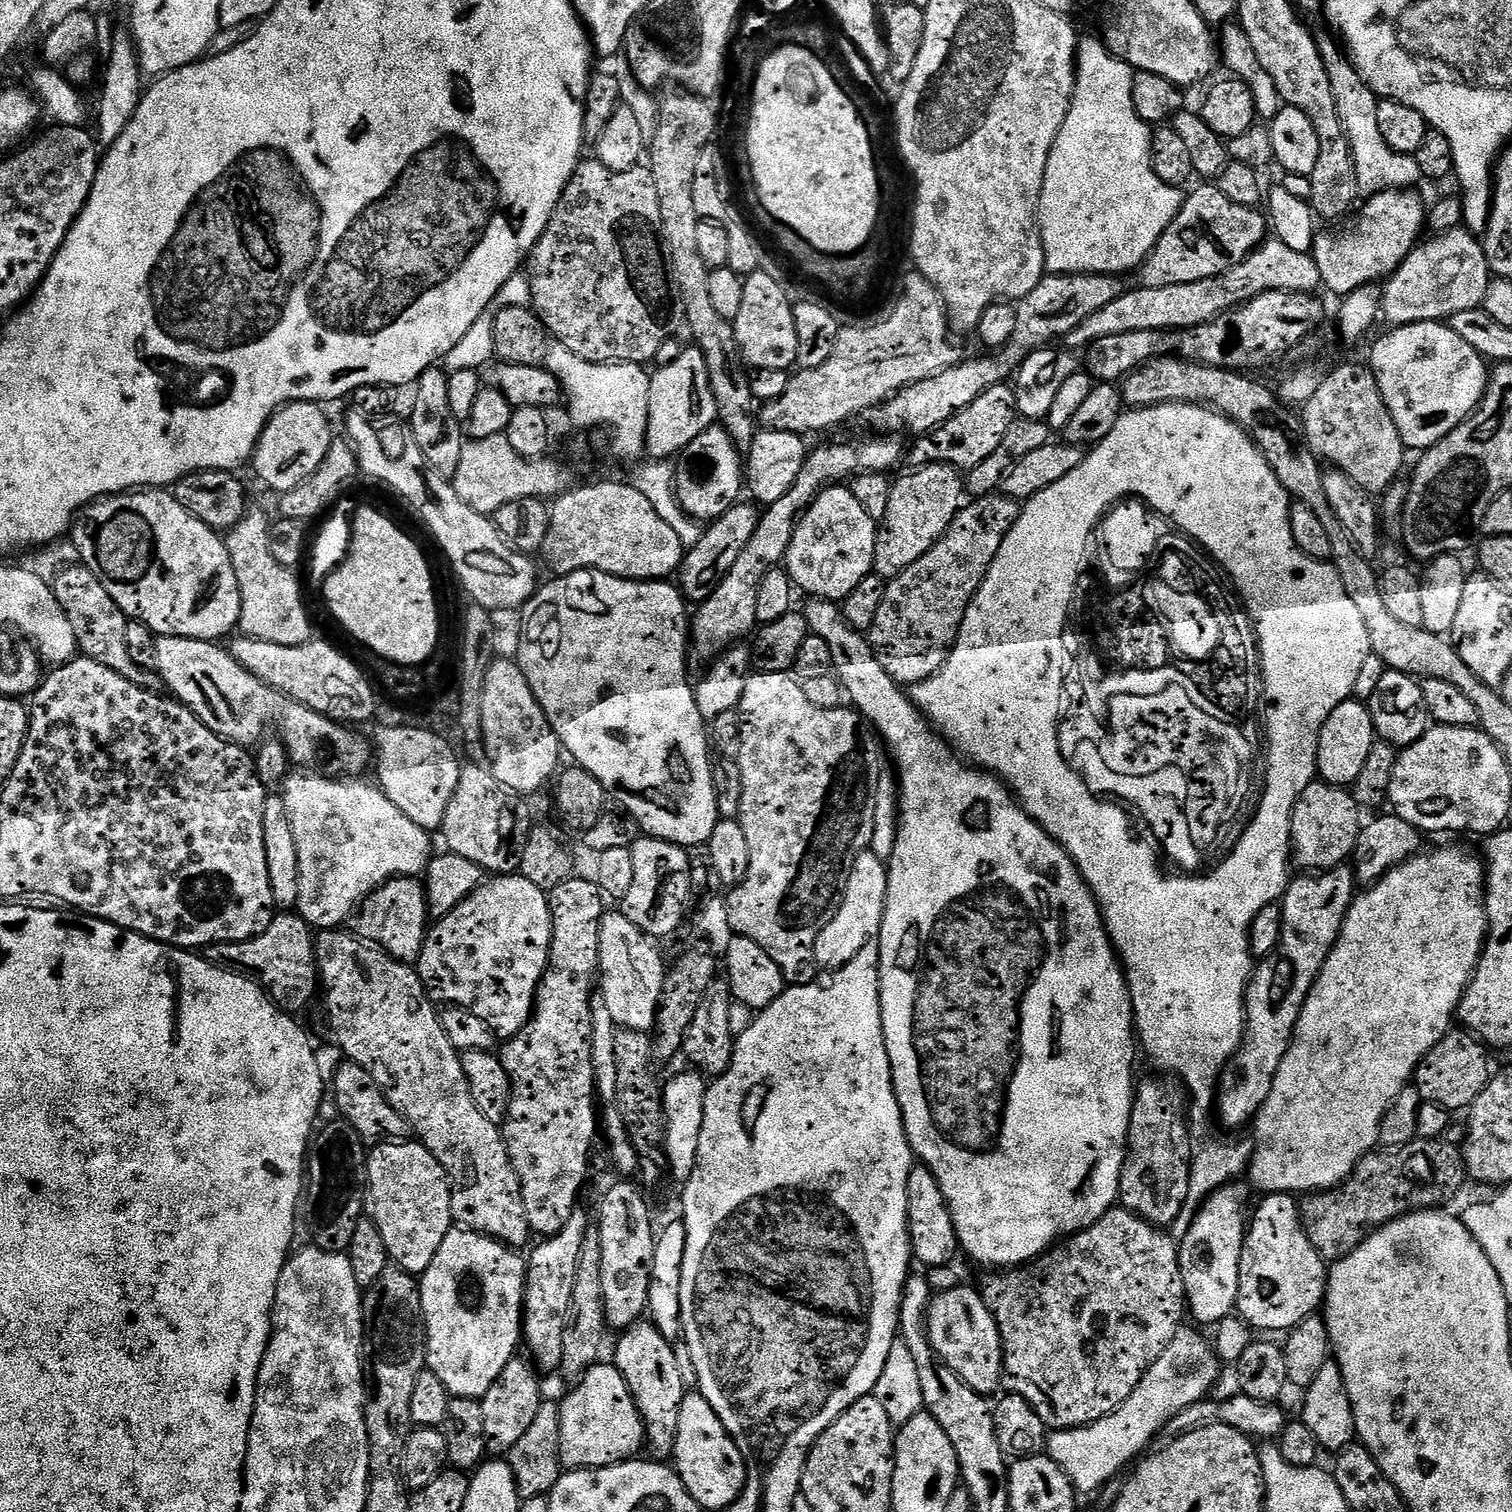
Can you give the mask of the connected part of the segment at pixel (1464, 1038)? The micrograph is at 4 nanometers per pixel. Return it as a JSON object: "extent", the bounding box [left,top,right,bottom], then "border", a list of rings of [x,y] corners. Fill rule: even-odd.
{"extent":[1414,1030,1494,1110],"border":[[[1449,1030],[1442,1042],[1438,1042],[1438,1046],[1434,1046],[1434,1050],[1430,1050],[1426,1058],[1422,1058],[1416,1068],[1414,1087],[1425,1104],[1437,1104],[1449,1110],[1468,1110],[1478,1094],[1482,1094],[1482,1090],[1486,1090],[1486,1086],[1492,1081],[1494,1067],[1488,1061],[1489,1045],[1467,1030],[1456,1031]]]}

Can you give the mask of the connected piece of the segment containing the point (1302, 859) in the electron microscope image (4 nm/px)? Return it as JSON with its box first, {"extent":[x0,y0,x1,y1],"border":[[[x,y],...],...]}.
{"extent":[1291,779,1362,874],"border":[[[1315,779],[1298,798],[1292,811],[1291,859],[1308,874],[1319,874],[1347,865],[1353,859],[1362,827],[1362,809],[1351,791],[1339,784]]]}

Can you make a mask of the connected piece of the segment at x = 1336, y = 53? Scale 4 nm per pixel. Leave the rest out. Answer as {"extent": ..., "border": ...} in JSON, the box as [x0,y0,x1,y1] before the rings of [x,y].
{"extent":[1315,31,1422,198],"border":[[[1317,31],[1315,33],[1316,45],[1322,54],[1326,74],[1330,74],[1330,86],[1334,90],[1334,106],[1338,106],[1338,118],[1342,118],[1342,130],[1350,142],[1357,193],[1361,197],[1369,198],[1392,189],[1411,189],[1416,186],[1414,184],[1421,183],[1422,180],[1416,168],[1415,159],[1401,152],[1390,150],[1390,146],[1386,146],[1386,138],[1382,138],[1381,132],[1378,131],[1380,100],[1375,90],[1358,75],[1345,49],[1338,43],[1337,37],[1333,33],[1332,36],[1328,32]]]}

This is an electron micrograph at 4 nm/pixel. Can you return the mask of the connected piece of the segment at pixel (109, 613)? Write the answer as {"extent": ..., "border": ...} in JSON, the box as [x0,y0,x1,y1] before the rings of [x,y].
{"extent":[54,566,159,691],"border":[[[75,566],[62,570],[54,583],[54,591],[70,626],[74,626],[79,651],[87,659],[122,674],[140,688],[149,691],[158,688],[159,675],[155,671],[140,668],[128,653],[127,634],[130,621],[118,602],[110,596],[110,590],[103,579],[93,569],[87,566]]]}

